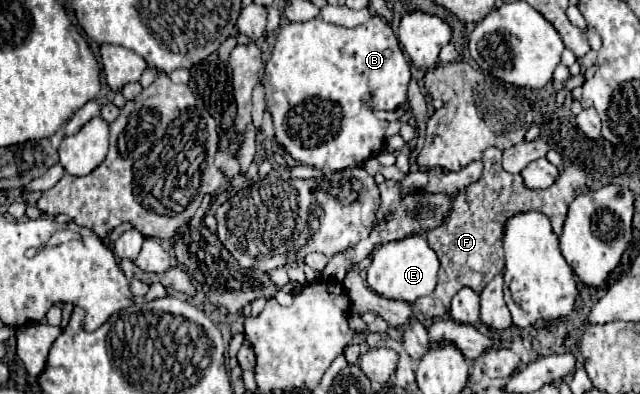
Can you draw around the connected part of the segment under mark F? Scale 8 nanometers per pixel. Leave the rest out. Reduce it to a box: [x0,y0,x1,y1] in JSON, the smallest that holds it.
[416,148,586,318]

